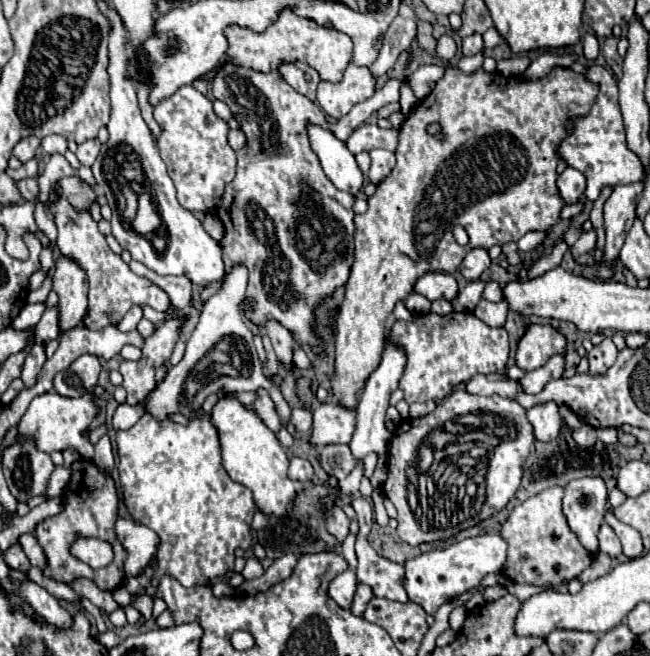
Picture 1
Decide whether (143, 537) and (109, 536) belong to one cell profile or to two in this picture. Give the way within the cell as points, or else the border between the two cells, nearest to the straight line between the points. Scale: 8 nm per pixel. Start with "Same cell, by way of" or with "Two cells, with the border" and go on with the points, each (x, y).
Two cells, with the border (119, 518), (114, 524), (114, 530), (117, 534), (117, 539), (119, 539), (123, 549), (127, 552), (123, 563), (125, 577)

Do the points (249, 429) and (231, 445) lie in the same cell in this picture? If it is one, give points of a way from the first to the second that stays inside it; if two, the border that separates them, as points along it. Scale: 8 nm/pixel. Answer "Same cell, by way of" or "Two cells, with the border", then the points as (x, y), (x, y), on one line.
Same cell, by way of (240, 439)

